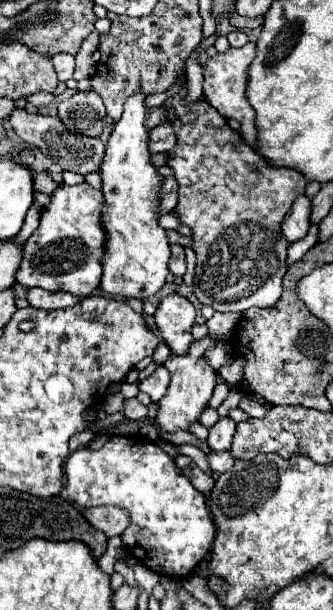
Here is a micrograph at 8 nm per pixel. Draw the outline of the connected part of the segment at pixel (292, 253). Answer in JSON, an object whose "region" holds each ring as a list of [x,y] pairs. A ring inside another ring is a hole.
{"region":[[[311,225],[307,237],[303,237],[303,241],[297,241],[295,245],[289,247],[289,251],[287,251],[287,267],[297,263],[315,243],[317,243],[317,225]]]}

